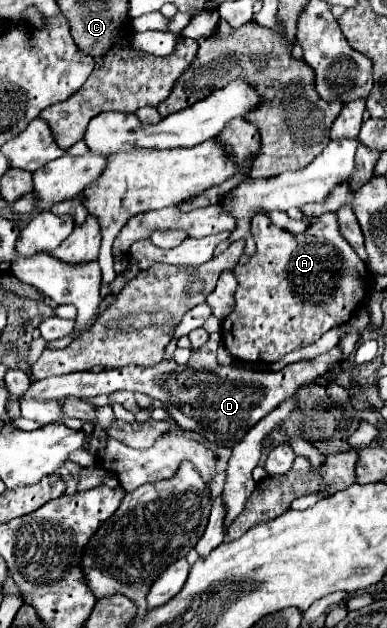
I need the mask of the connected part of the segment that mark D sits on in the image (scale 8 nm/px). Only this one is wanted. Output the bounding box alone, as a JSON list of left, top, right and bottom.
[26,334,342,446]

